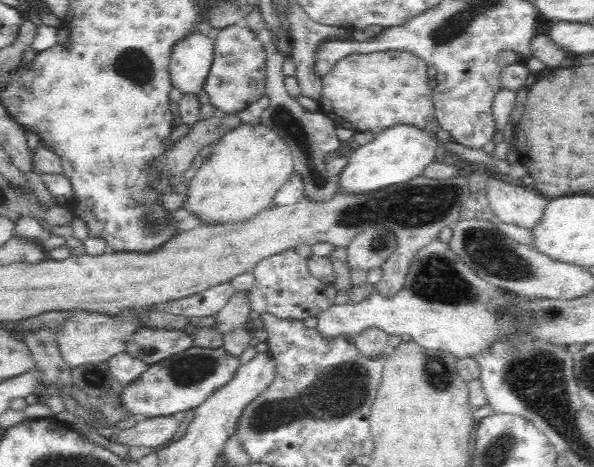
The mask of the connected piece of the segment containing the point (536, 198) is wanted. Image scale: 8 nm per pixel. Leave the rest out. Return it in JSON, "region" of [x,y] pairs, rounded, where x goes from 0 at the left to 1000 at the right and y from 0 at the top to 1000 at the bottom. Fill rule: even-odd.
{"region":[[[830,375],[818,388],[822,392],[815,413],[828,456],[848,478],[896,490],[924,435],[894,400],[886,403],[875,390],[860,385],[855,392]]]}

